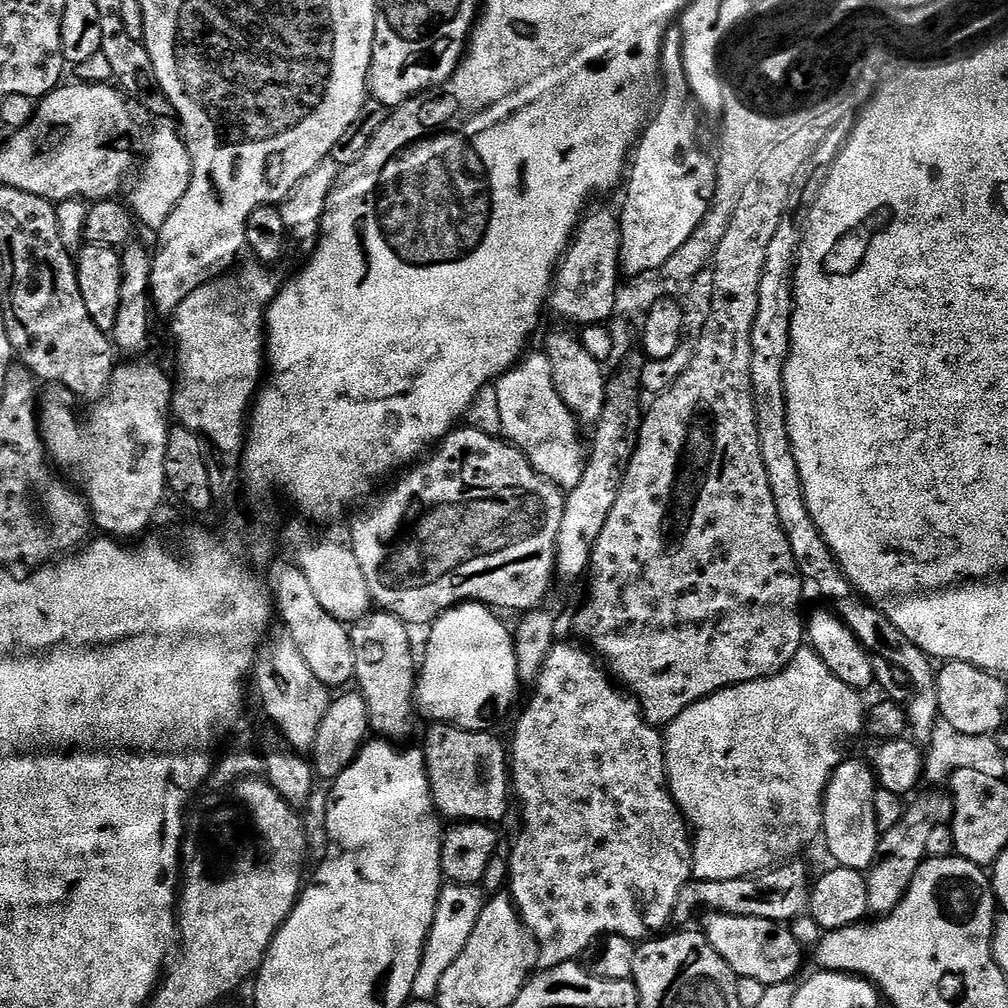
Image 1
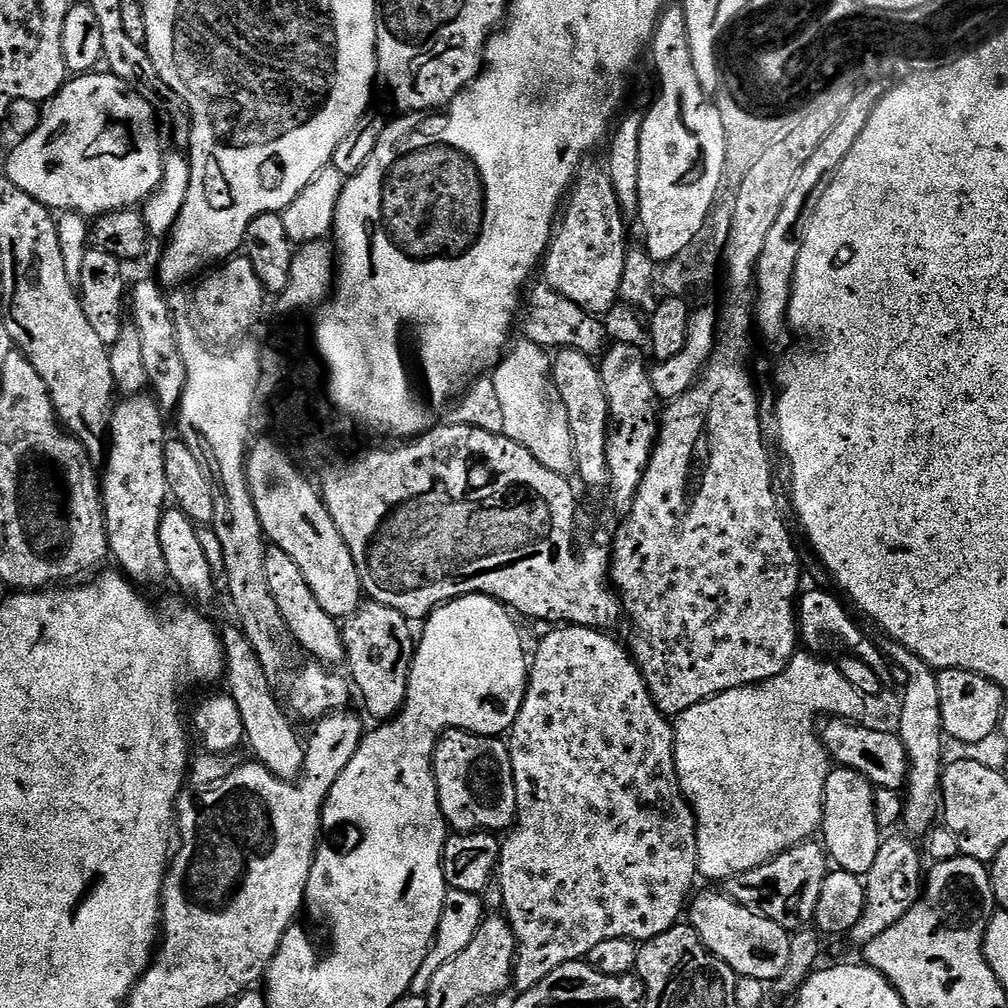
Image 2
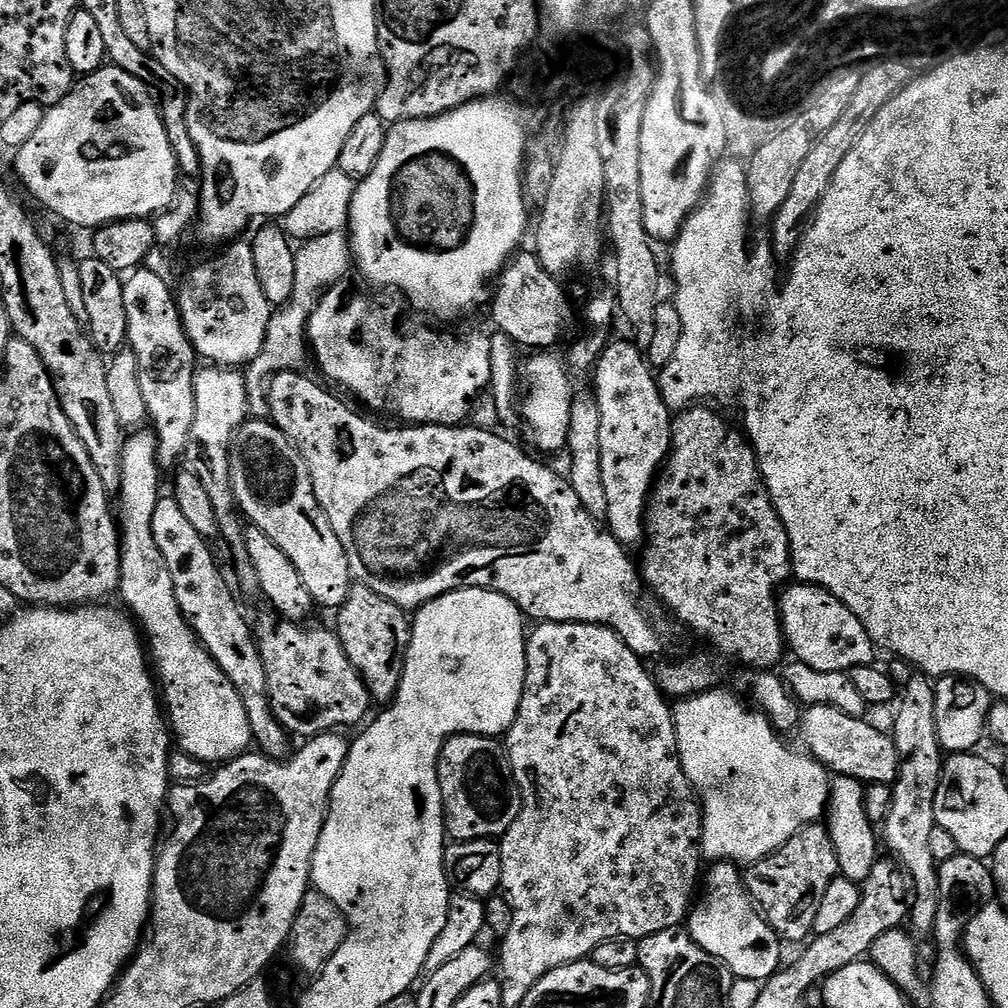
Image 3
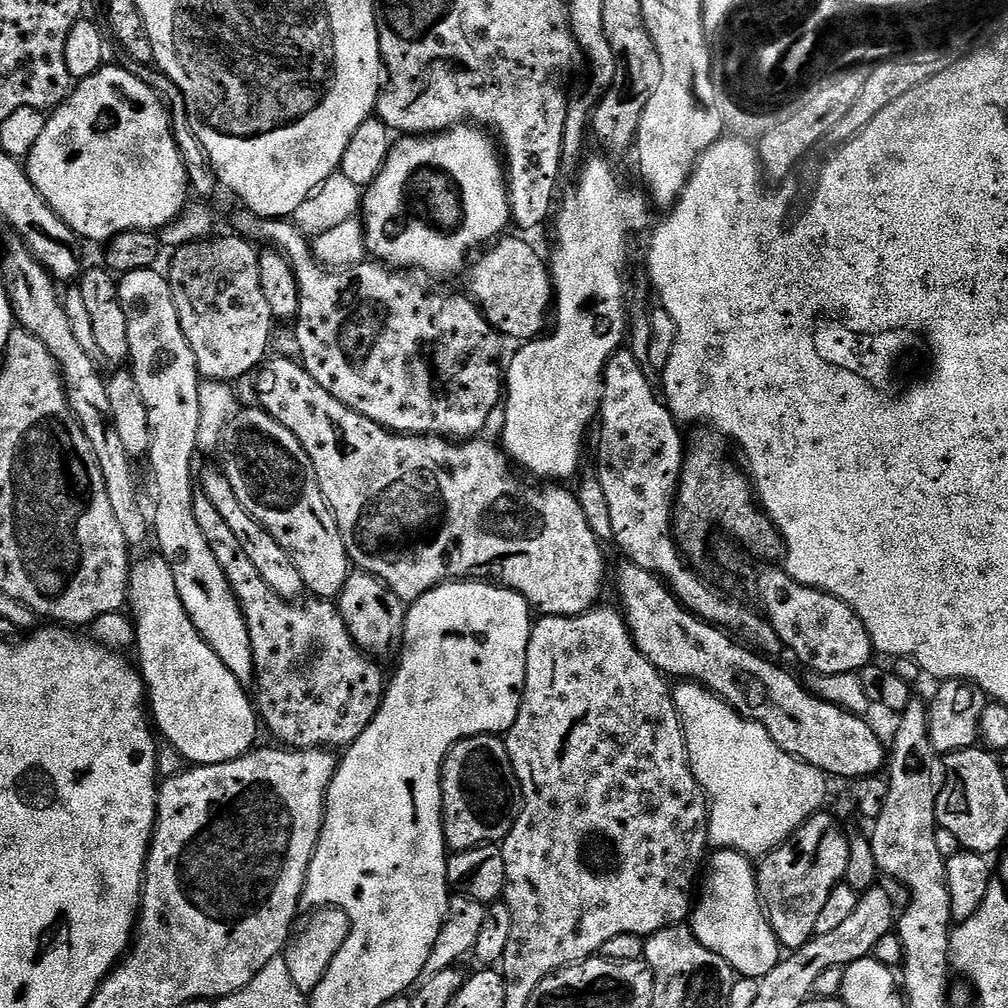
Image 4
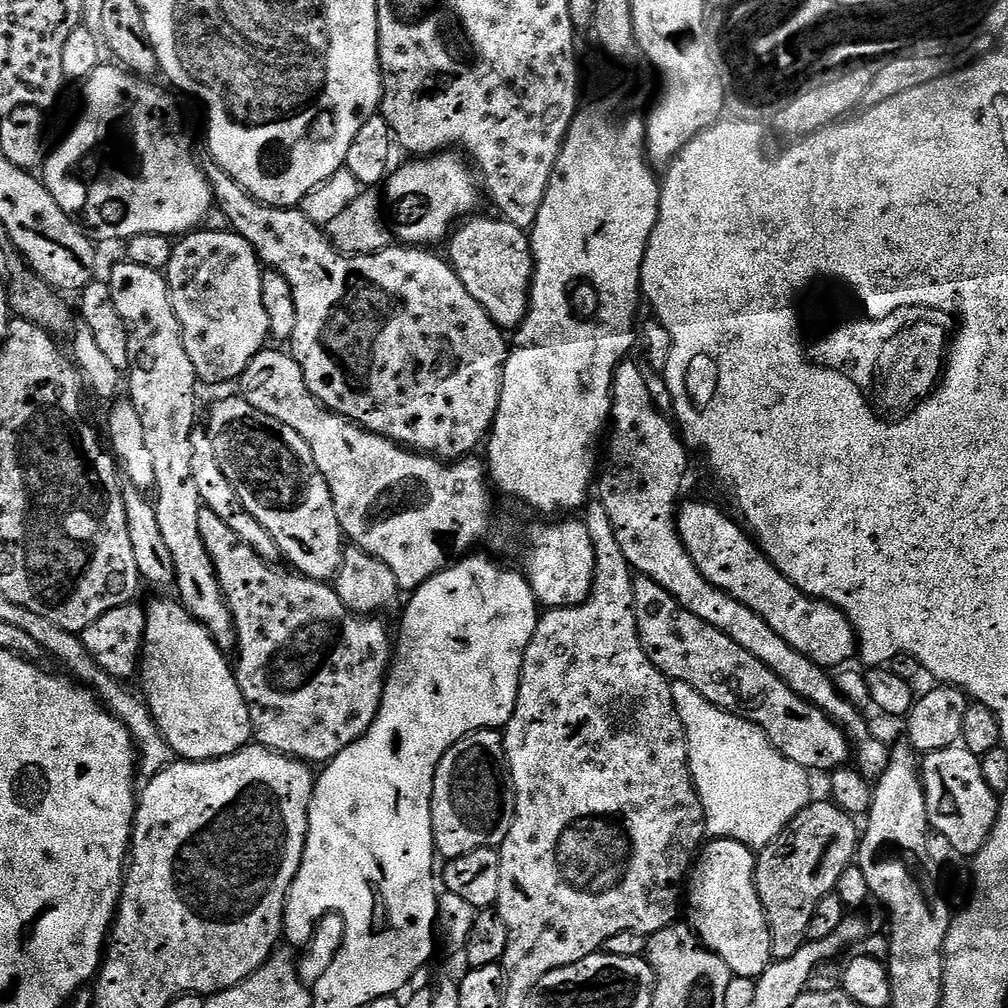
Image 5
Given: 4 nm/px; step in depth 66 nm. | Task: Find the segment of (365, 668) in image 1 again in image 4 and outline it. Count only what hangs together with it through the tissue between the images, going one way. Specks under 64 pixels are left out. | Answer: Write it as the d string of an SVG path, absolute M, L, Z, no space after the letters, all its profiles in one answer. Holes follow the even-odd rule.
M353 571L346 578L346 586L342 586L338 597L340 617L346 622L352 640L367 655L377 661L384 662L387 656L395 657L404 643L404 620L408 617L405 601L390 590L376 576L369 572Z

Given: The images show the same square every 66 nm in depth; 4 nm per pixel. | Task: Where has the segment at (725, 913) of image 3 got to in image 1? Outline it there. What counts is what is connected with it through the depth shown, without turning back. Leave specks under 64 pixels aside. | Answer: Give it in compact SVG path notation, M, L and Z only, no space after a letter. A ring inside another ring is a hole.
M708 912L704 918L702 931L710 946L714 946L717 954L736 971L737 977L754 978L767 986L786 983L796 976L794 974L800 968L800 946L785 925L721 912Z

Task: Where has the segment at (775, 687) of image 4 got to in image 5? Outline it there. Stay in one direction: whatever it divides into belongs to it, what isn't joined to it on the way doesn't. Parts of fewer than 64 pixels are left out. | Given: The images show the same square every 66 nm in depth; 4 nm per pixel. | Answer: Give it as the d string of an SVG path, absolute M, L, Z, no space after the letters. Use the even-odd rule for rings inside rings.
M640 576L634 584L636 593L636 625L642 646L646 650L646 658L669 681L686 682L686 686L694 686L702 698L706 698L714 706L724 709L725 712L740 716L763 730L765 738L772 743L790 762L807 768L809 773L825 772L831 774L838 768L843 768L850 760L850 741L847 732L834 720L829 720L827 714L804 700L774 670L770 670L754 654L742 650L738 642L726 638L726 634L719 632L714 626L702 622L702 618L694 618L690 610L683 608L676 599L662 586L655 584L650 578Z

